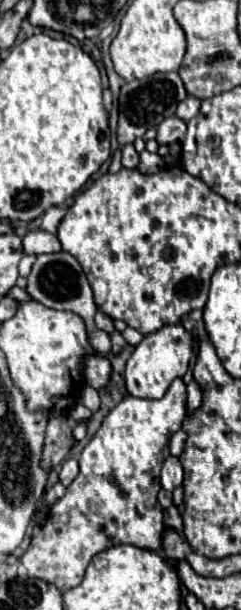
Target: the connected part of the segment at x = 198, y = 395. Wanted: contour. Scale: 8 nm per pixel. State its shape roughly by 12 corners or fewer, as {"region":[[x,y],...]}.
{"region":[[196,380],[188,382],[188,414],[200,408],[202,390]]}

